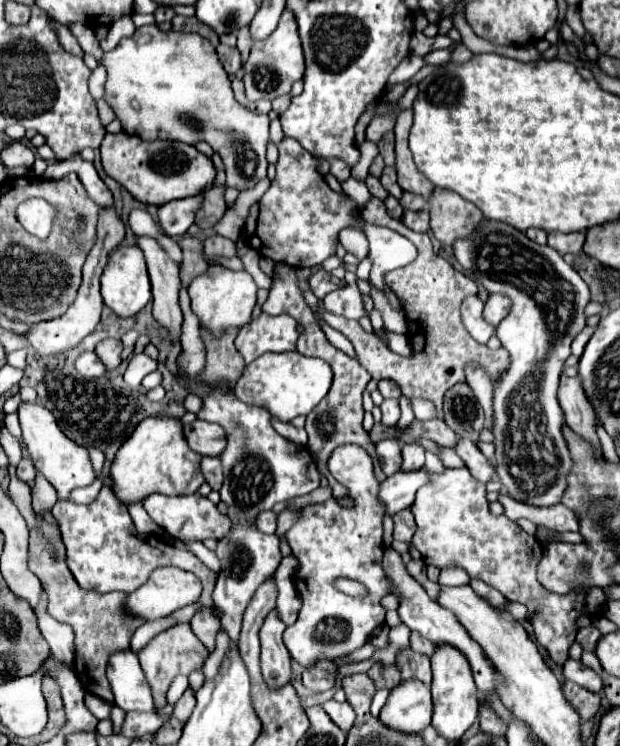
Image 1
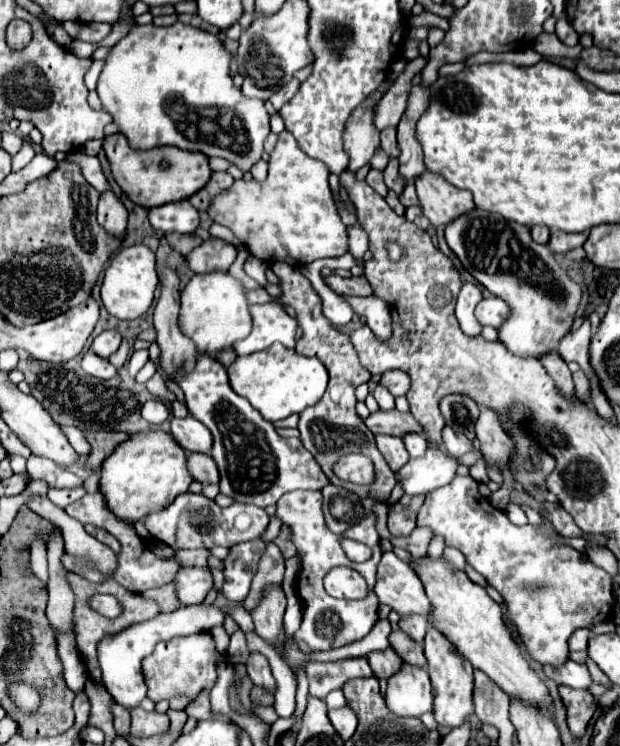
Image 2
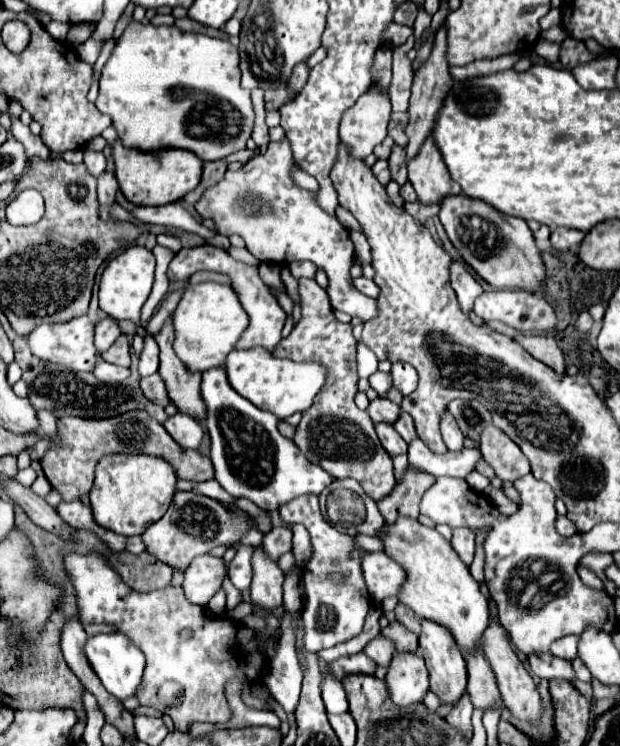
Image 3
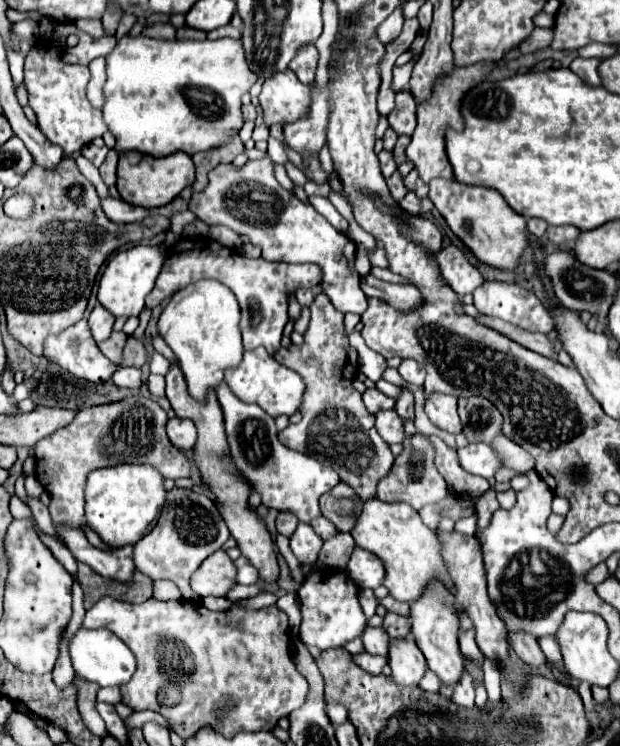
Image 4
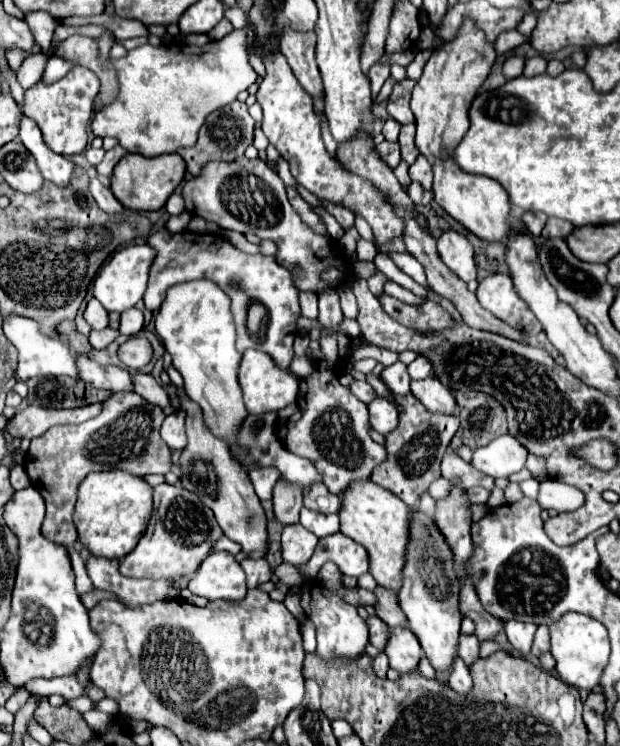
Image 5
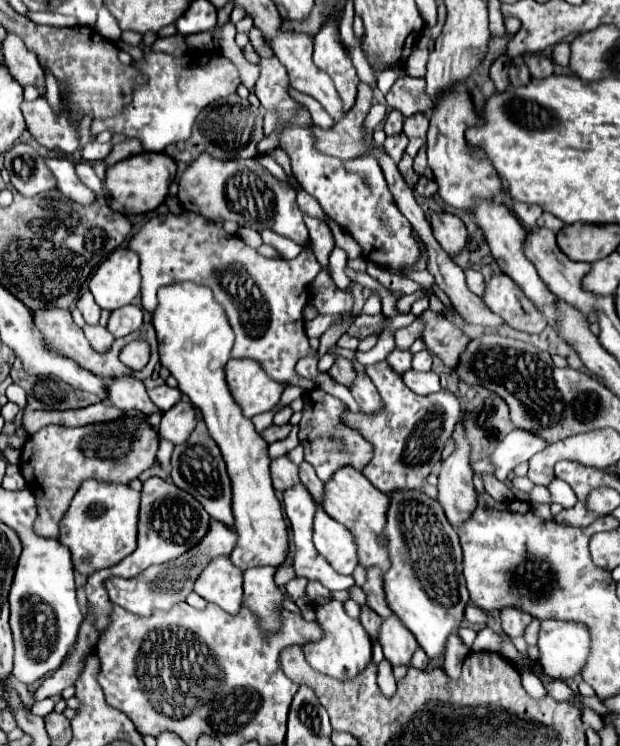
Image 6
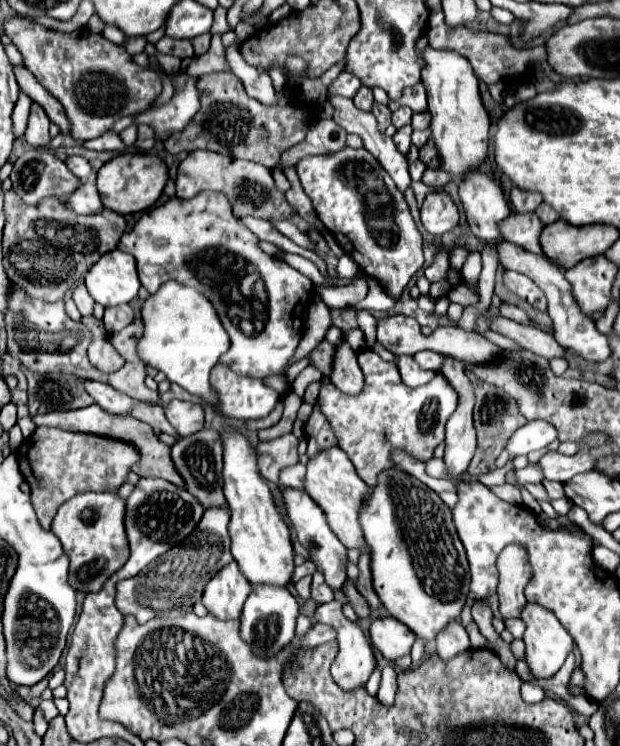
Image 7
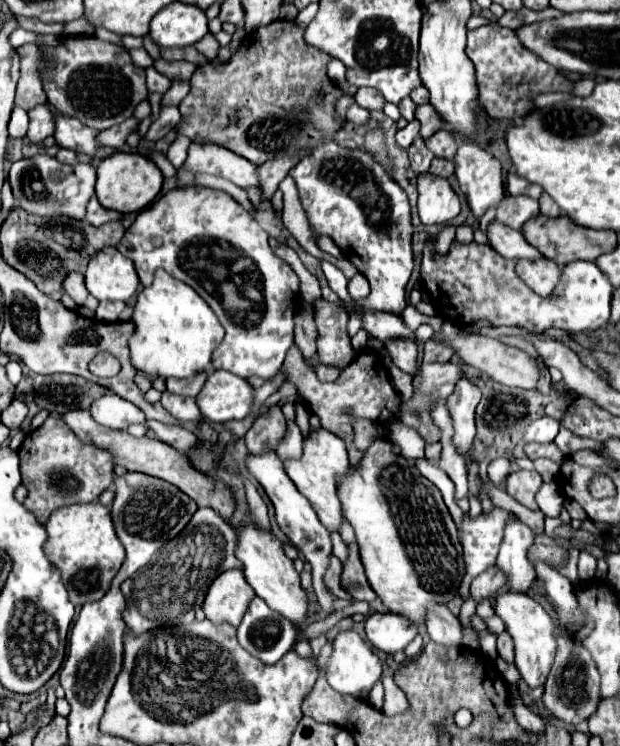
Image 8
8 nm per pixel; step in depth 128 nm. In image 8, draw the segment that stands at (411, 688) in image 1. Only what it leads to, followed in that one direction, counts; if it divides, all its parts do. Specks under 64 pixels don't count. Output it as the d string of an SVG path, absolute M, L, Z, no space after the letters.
M374 612L364 624L370 644L386 654L404 650L418 634L418 626L410 618L394 612Z

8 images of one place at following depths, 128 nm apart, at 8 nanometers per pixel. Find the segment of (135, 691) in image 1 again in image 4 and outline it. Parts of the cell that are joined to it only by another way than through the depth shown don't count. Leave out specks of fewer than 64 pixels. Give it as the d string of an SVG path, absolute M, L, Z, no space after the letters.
M78 628L70 640L70 660L80 678L98 682L100 686L120 686L128 682L136 670L136 660L128 646L108 630Z

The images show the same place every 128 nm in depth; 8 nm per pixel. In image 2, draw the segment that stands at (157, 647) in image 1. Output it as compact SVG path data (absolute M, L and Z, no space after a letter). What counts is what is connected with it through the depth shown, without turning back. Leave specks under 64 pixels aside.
M210 632L192 634L188 638L172 638L168 642L156 644L156 650L142 662L144 680L148 686L148 698L152 702L170 700L174 696L186 696L188 700L196 700L200 692L210 692L216 684L216 648Z

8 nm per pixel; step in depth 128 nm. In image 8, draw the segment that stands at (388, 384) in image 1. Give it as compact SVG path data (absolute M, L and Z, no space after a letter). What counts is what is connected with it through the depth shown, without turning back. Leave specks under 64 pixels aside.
M430 338L424 344L424 362L444 362L450 360L454 354L454 350L442 342L438 342L436 338Z

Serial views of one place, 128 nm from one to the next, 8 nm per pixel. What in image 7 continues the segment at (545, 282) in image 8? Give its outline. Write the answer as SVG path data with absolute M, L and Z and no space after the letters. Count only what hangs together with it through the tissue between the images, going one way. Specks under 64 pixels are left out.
M506 270L502 280L504 280L504 286L512 294L516 294L520 300L528 302L532 306L532 310L546 312L546 296L528 276L524 276L520 272L514 272L514 270Z

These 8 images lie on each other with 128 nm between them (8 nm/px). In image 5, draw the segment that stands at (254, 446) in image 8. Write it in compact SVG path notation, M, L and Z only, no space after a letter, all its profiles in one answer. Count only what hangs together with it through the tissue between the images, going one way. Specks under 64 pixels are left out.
M278 478L276 484L274 484L274 490L272 490L272 496L274 496L276 518L286 526L296 524L300 508L302 508L300 488L296 484L292 484L290 480L286 480L286 478L284 480Z

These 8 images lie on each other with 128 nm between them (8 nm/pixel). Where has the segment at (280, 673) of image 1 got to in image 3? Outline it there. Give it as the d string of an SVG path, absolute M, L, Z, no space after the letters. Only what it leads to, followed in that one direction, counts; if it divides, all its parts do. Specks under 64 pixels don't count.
M262 546L254 548L252 568L254 568L254 578L250 586L252 602L268 612L276 610L276 606L282 604L284 572L278 568L278 564L272 558L266 556Z

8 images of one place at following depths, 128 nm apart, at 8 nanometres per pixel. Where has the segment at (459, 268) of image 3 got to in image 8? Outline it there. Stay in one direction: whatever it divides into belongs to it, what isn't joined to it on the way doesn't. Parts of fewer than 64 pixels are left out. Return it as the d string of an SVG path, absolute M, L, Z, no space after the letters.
M430 172L418 174L418 214L422 224L448 224L460 212L460 200L448 180Z

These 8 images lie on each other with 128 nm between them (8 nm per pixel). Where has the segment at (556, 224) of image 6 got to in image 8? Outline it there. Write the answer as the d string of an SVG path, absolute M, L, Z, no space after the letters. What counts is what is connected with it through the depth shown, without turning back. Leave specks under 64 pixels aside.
M542 192L542 196L540 196L540 212L544 216L550 216L550 218L556 218L556 216L562 214L562 210L558 208L558 204L546 192Z

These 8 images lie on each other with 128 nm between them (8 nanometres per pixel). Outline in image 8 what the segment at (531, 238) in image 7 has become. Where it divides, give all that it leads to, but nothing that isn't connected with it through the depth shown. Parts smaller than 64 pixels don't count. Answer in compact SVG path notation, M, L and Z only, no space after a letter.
M506 194L498 206L500 208L496 210L496 218L514 230L520 230L526 220L538 216L538 202L530 196Z

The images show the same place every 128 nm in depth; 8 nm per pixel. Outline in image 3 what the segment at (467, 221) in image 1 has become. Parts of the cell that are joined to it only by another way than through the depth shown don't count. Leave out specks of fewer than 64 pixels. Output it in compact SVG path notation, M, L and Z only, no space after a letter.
M432 134L420 146L420 152L408 160L408 180L418 200L424 204L440 202L446 194L460 194L460 186L452 180Z

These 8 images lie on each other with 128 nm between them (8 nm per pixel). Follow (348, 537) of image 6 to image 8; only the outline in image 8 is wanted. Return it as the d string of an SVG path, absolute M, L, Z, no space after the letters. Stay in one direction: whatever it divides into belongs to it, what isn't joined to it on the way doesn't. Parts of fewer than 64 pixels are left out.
M264 450L262 454L254 456L254 454L248 454L246 458L246 468L248 472L262 484L264 492L268 494L268 498L272 500L274 504L274 512L276 512L276 522L280 526L280 530L288 536L288 540L304 554L304 558L312 564L312 584L314 584L314 592L316 592L316 598L318 598L318 604L322 606L322 610L326 610L328 614L334 612L334 596L328 592L328 588L324 586L322 582L322 576L324 576L324 566L328 566L328 556L332 552L332 542L330 542L330 536L328 536L328 530L320 524L316 512L312 510L312 506L308 506L308 500L304 500L304 496L300 496L300 492L296 490L294 482L288 478L288 474L284 472L284 466L278 458L276 452L268 452Z

